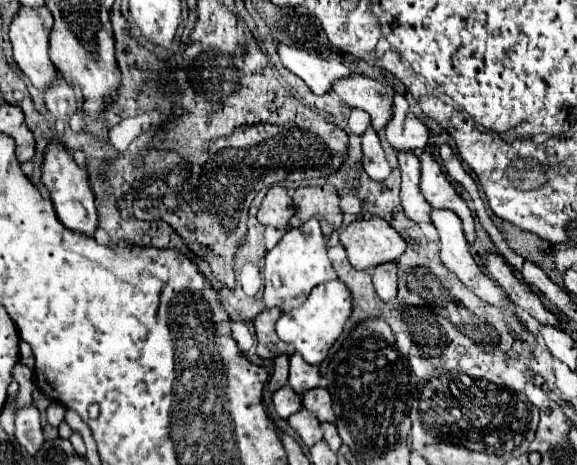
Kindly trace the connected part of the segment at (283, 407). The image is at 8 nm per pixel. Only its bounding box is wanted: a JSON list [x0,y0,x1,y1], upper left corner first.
[273,384,301,418]

